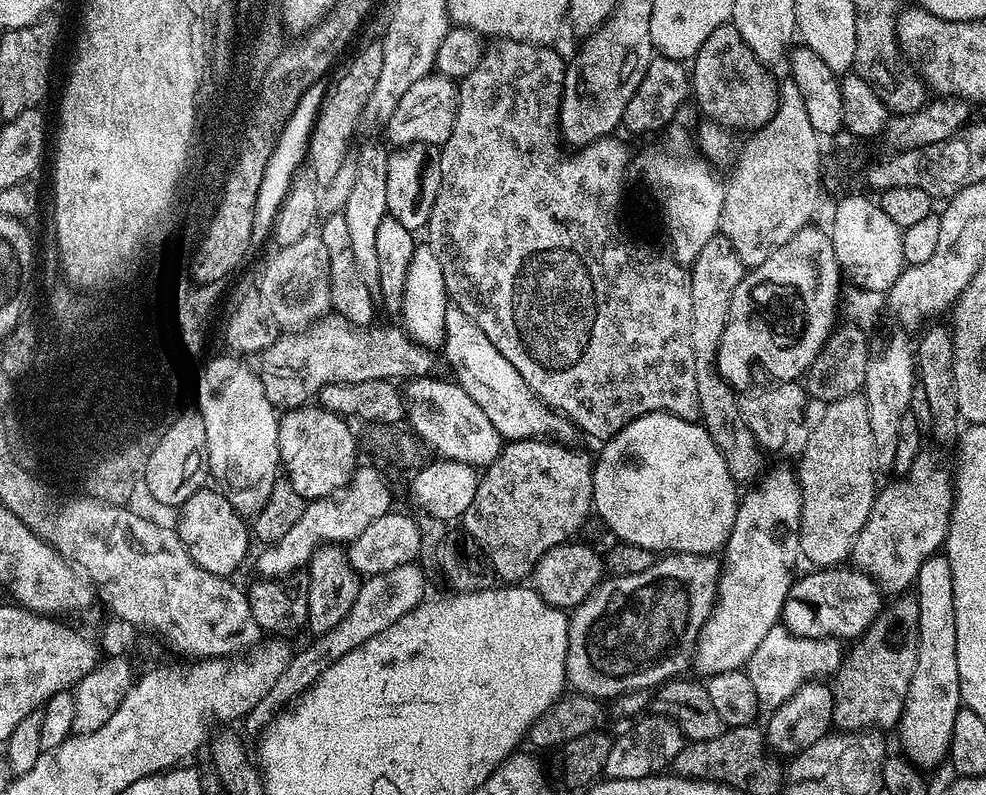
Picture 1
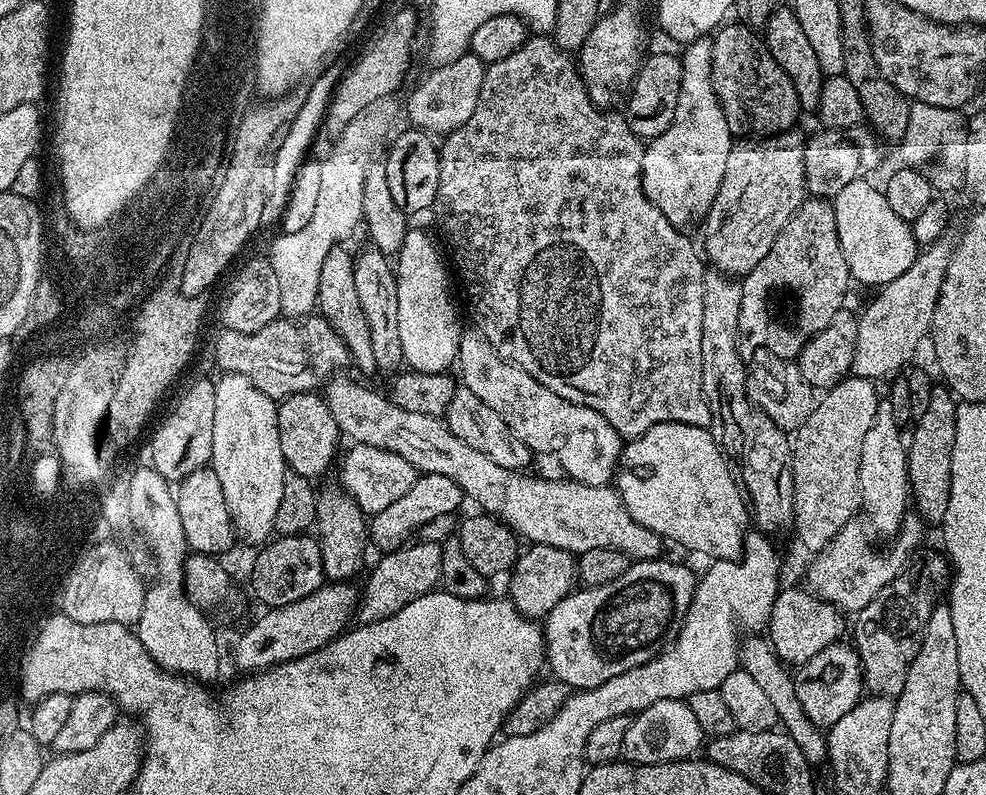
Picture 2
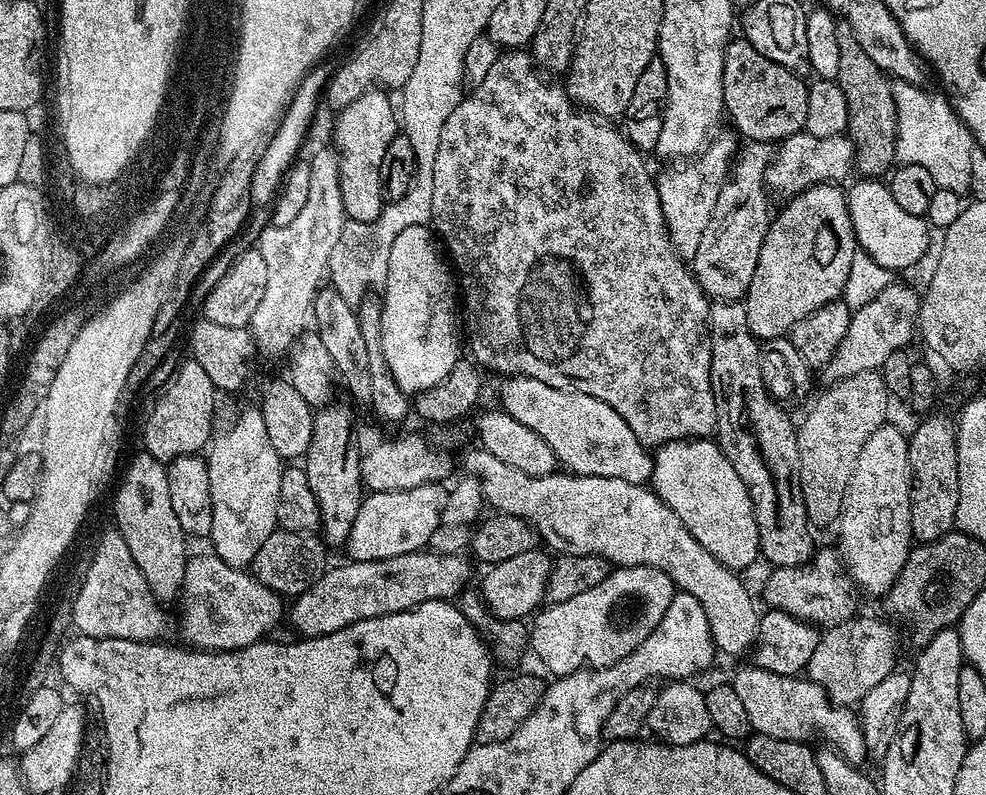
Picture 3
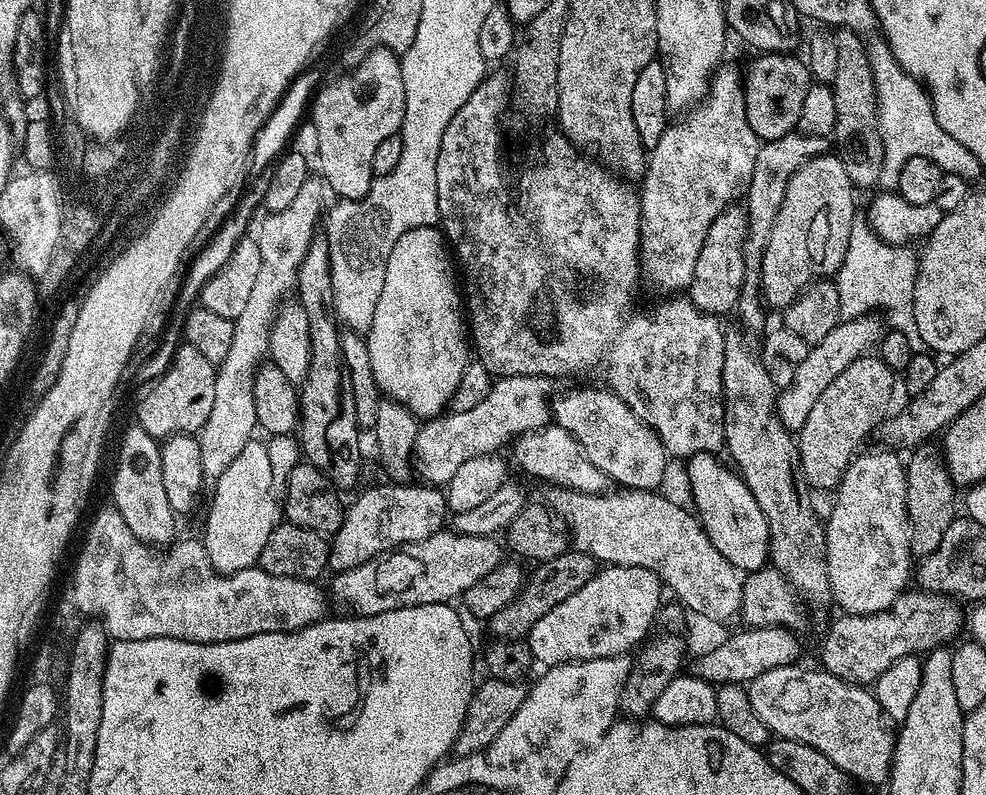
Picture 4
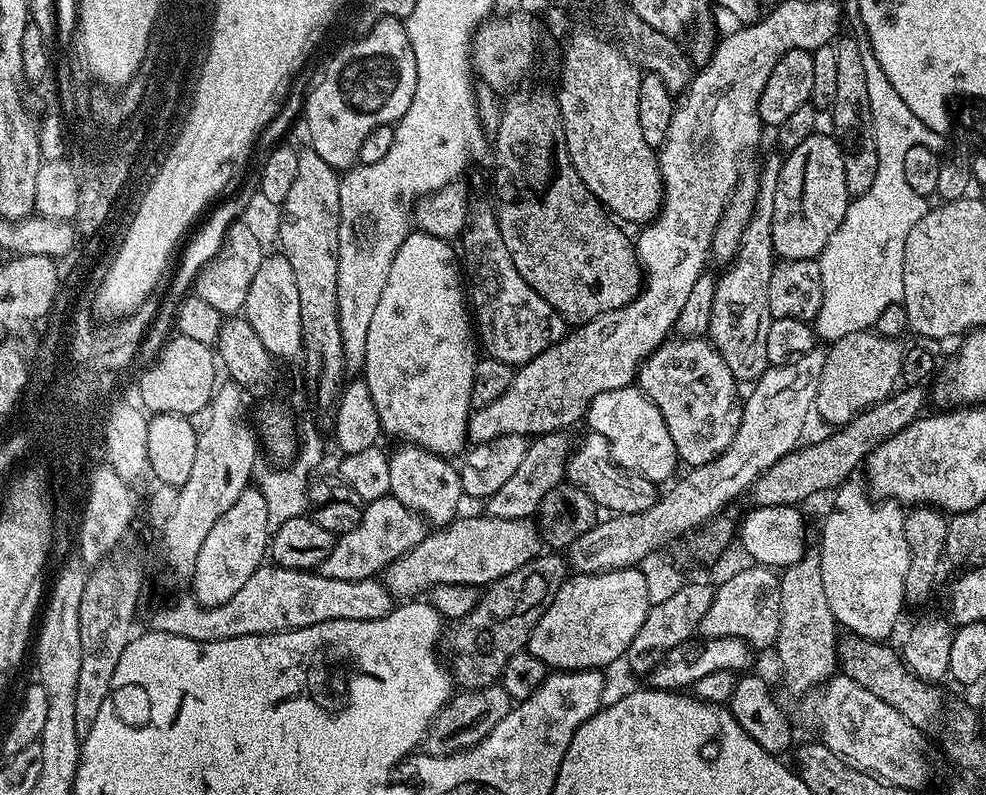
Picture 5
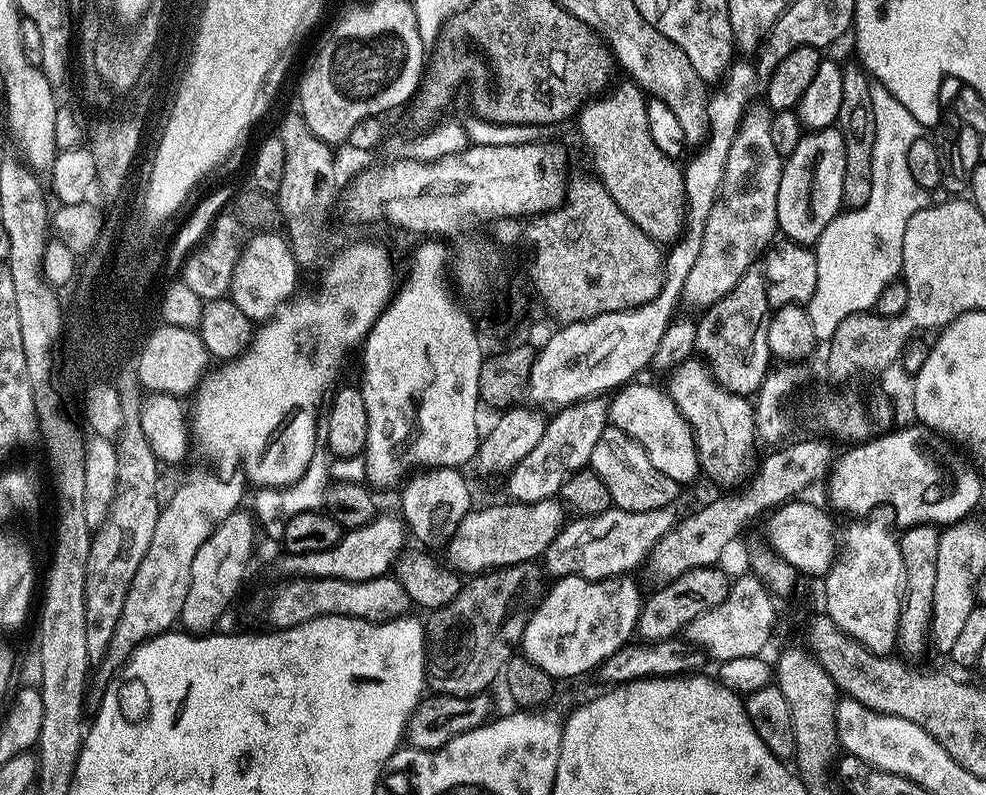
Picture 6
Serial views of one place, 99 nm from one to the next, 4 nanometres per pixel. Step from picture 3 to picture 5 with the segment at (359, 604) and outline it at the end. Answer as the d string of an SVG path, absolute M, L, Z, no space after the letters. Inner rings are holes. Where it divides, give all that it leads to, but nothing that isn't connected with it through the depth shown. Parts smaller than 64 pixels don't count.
M487 514L463 516L444 527L437 527L433 536L432 533L425 535L418 546L384 569L382 583L391 596L416 598L419 592L427 593L440 584L487 586L541 555L542 541L531 519L494 518Z

